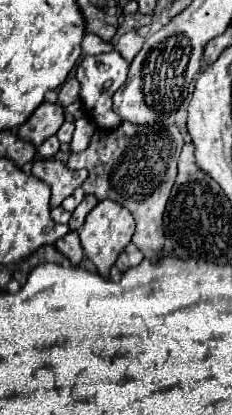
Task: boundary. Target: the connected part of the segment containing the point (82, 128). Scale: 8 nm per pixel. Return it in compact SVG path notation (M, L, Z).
M89 117L77 119L75 121L75 133L71 139L71 153L81 153L83 149L87 149L95 131L97 131L97 125Z

